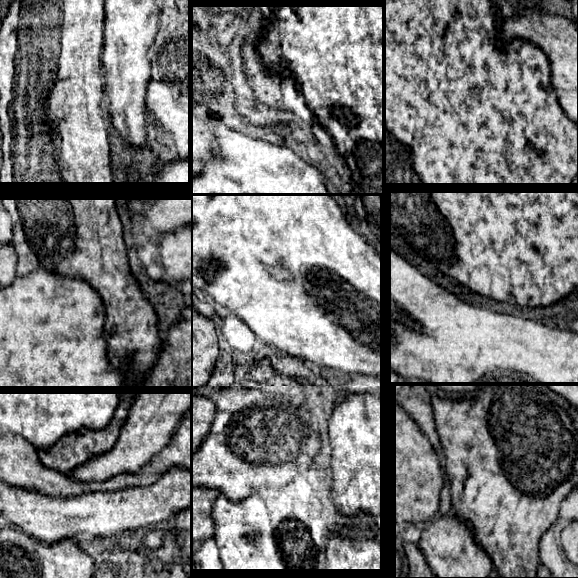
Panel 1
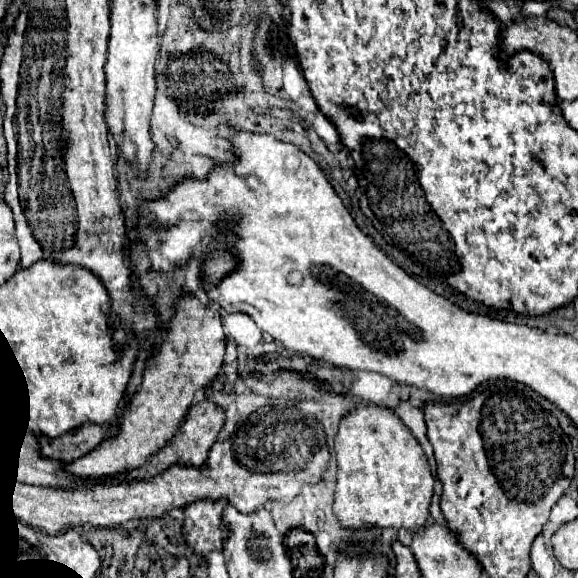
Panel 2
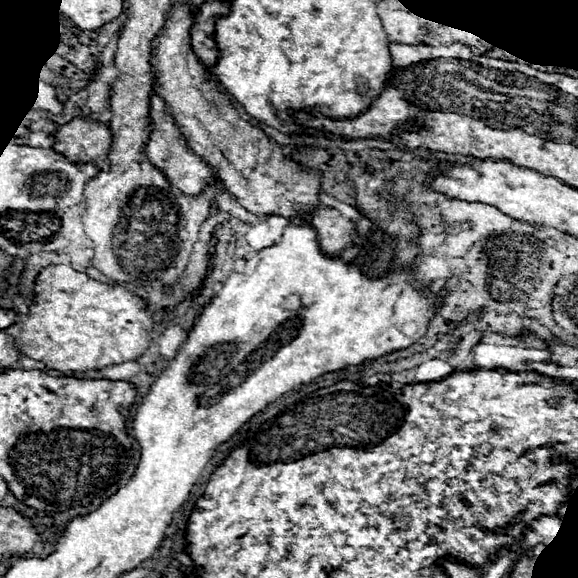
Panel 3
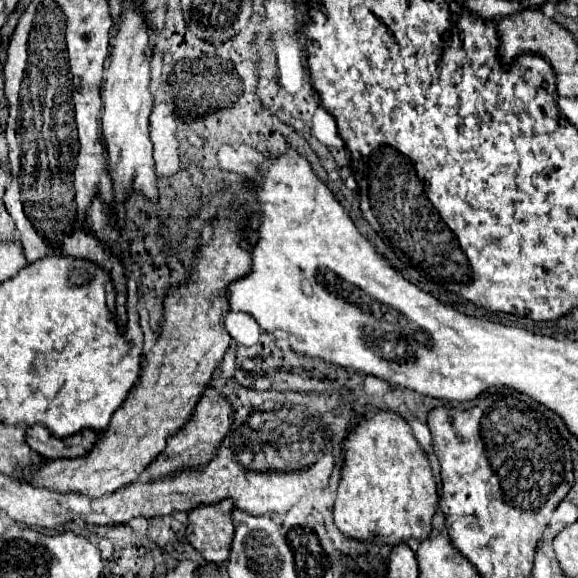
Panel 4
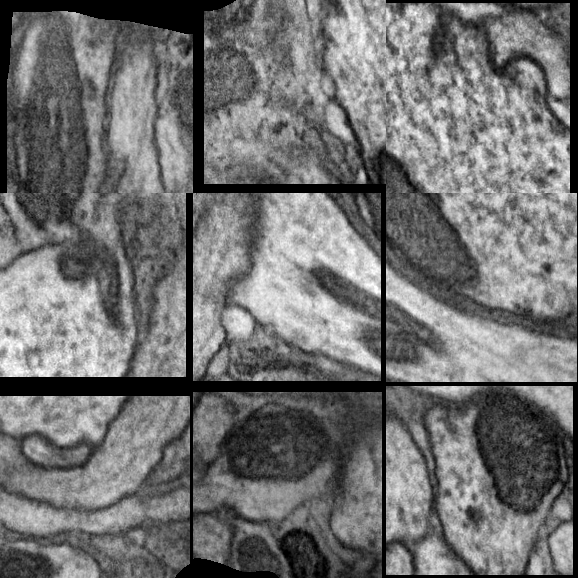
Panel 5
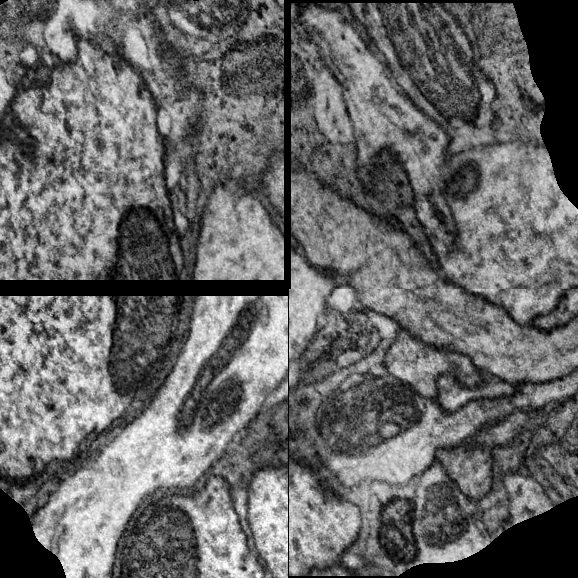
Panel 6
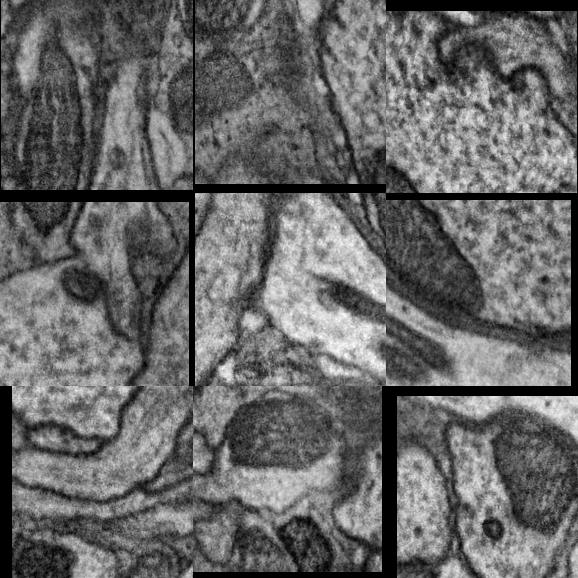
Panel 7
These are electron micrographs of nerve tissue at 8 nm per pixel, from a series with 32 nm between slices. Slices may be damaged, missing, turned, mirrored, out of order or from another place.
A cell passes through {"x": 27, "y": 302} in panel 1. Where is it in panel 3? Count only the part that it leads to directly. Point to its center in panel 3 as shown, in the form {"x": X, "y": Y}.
{"x": 302, "y": 34}

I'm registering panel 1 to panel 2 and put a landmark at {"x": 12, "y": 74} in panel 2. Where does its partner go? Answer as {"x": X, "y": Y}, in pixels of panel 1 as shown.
{"x": 7, "y": 62}

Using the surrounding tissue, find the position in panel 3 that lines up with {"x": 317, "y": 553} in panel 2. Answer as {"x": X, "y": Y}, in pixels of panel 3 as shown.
{"x": 29, "y": 238}

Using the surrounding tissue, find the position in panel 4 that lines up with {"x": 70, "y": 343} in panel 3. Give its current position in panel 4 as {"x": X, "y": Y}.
{"x": 405, "y": 482}

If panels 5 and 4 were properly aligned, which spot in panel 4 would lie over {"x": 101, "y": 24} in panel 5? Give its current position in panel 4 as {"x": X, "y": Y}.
{"x": 94, "y": 18}

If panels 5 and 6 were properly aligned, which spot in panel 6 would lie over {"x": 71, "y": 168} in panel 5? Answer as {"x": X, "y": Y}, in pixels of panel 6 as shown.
{"x": 425, "y": 71}

